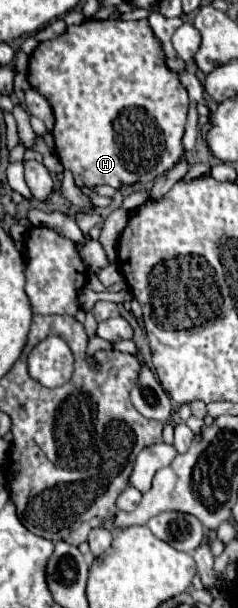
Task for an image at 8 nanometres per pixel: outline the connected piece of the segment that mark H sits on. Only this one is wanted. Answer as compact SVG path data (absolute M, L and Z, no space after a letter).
M87 19L81 25L71 25L65 35L39 43L29 57L27 75L31 87L39 91L53 109L55 151L63 167L73 173L77 187L121 187L153 181L181 159L181 137L185 133L189 97L179 77L167 69L159 39L153 35L145 19Z

